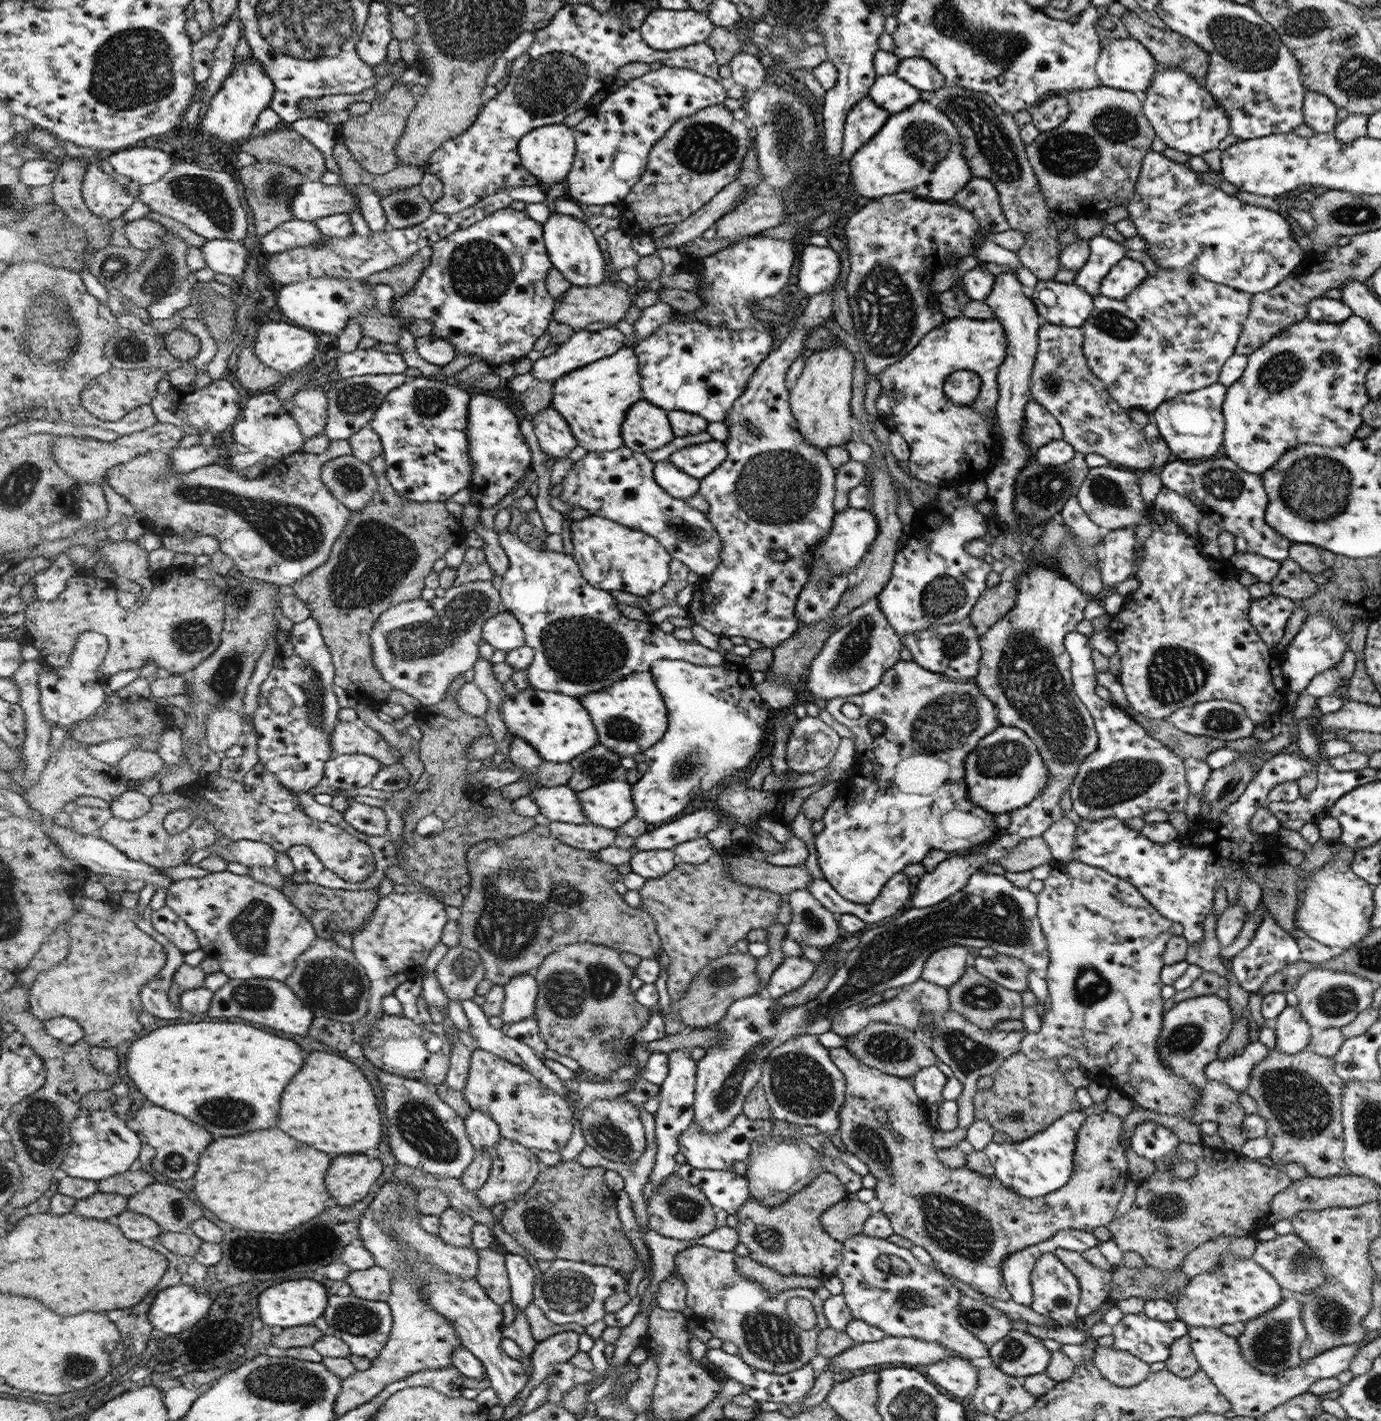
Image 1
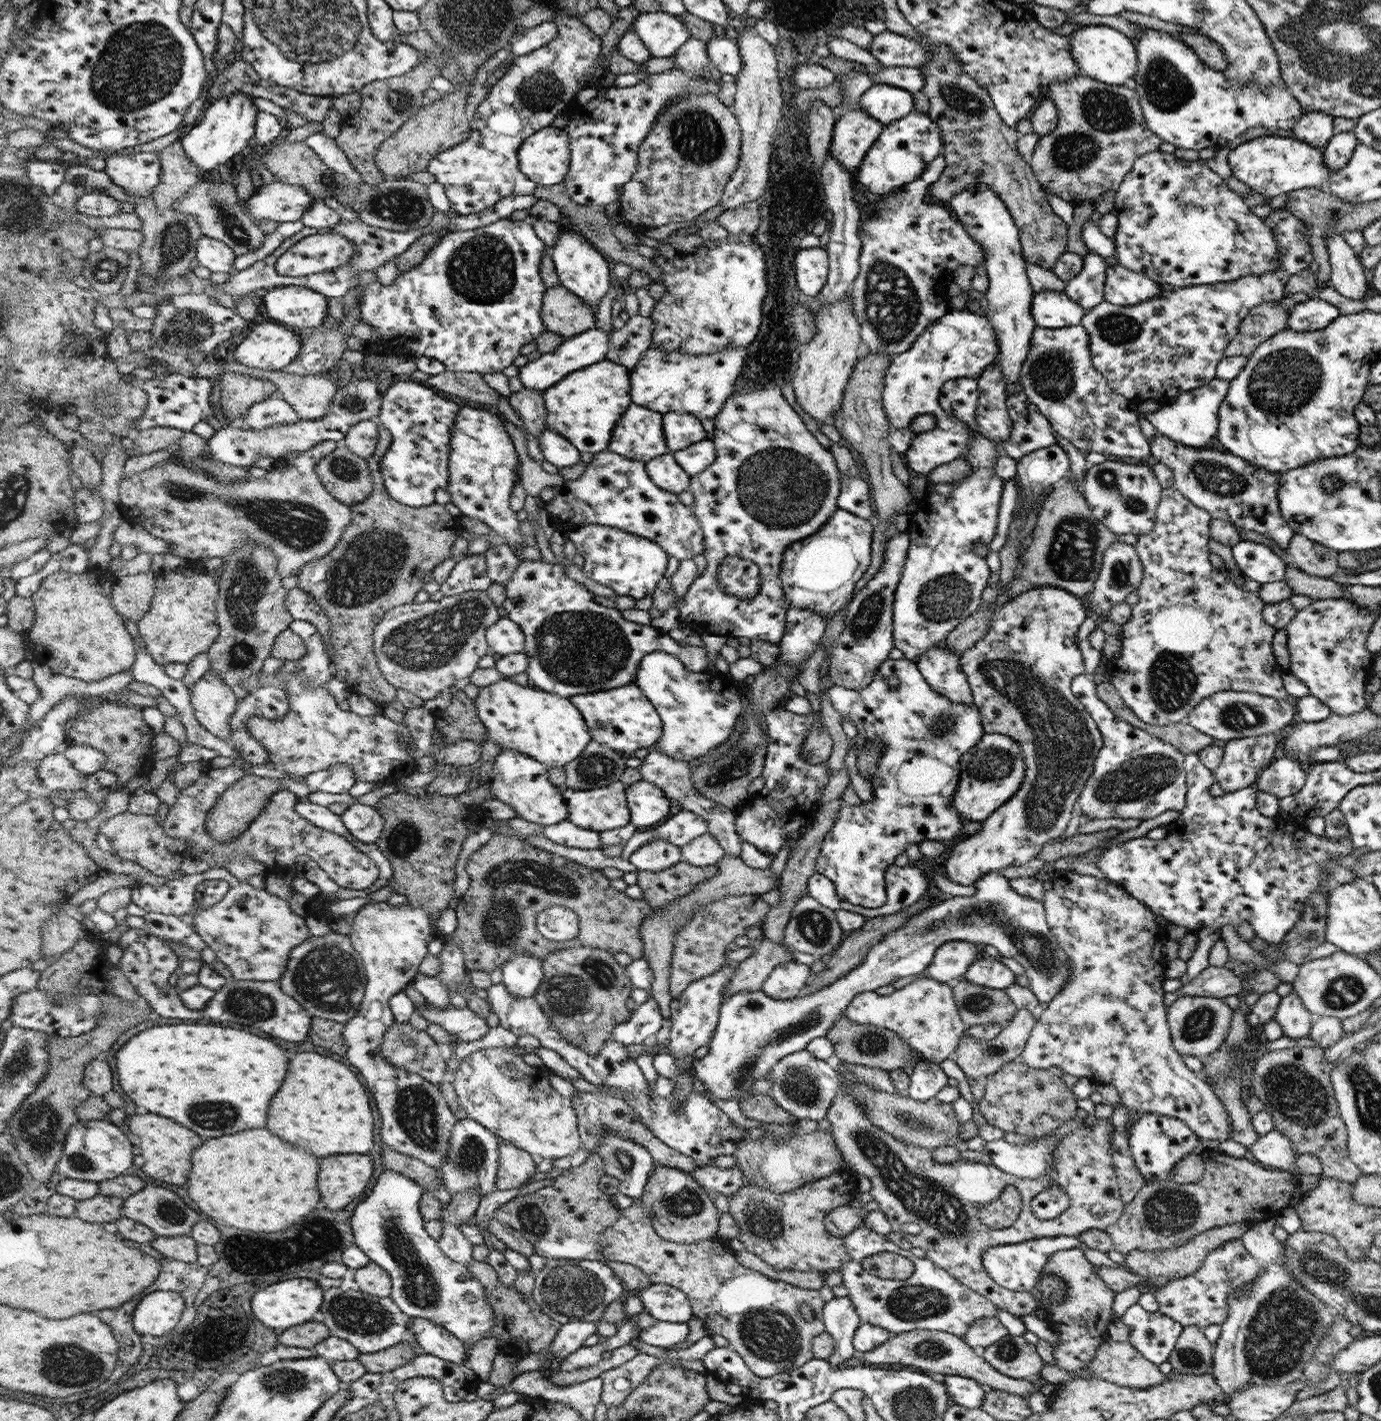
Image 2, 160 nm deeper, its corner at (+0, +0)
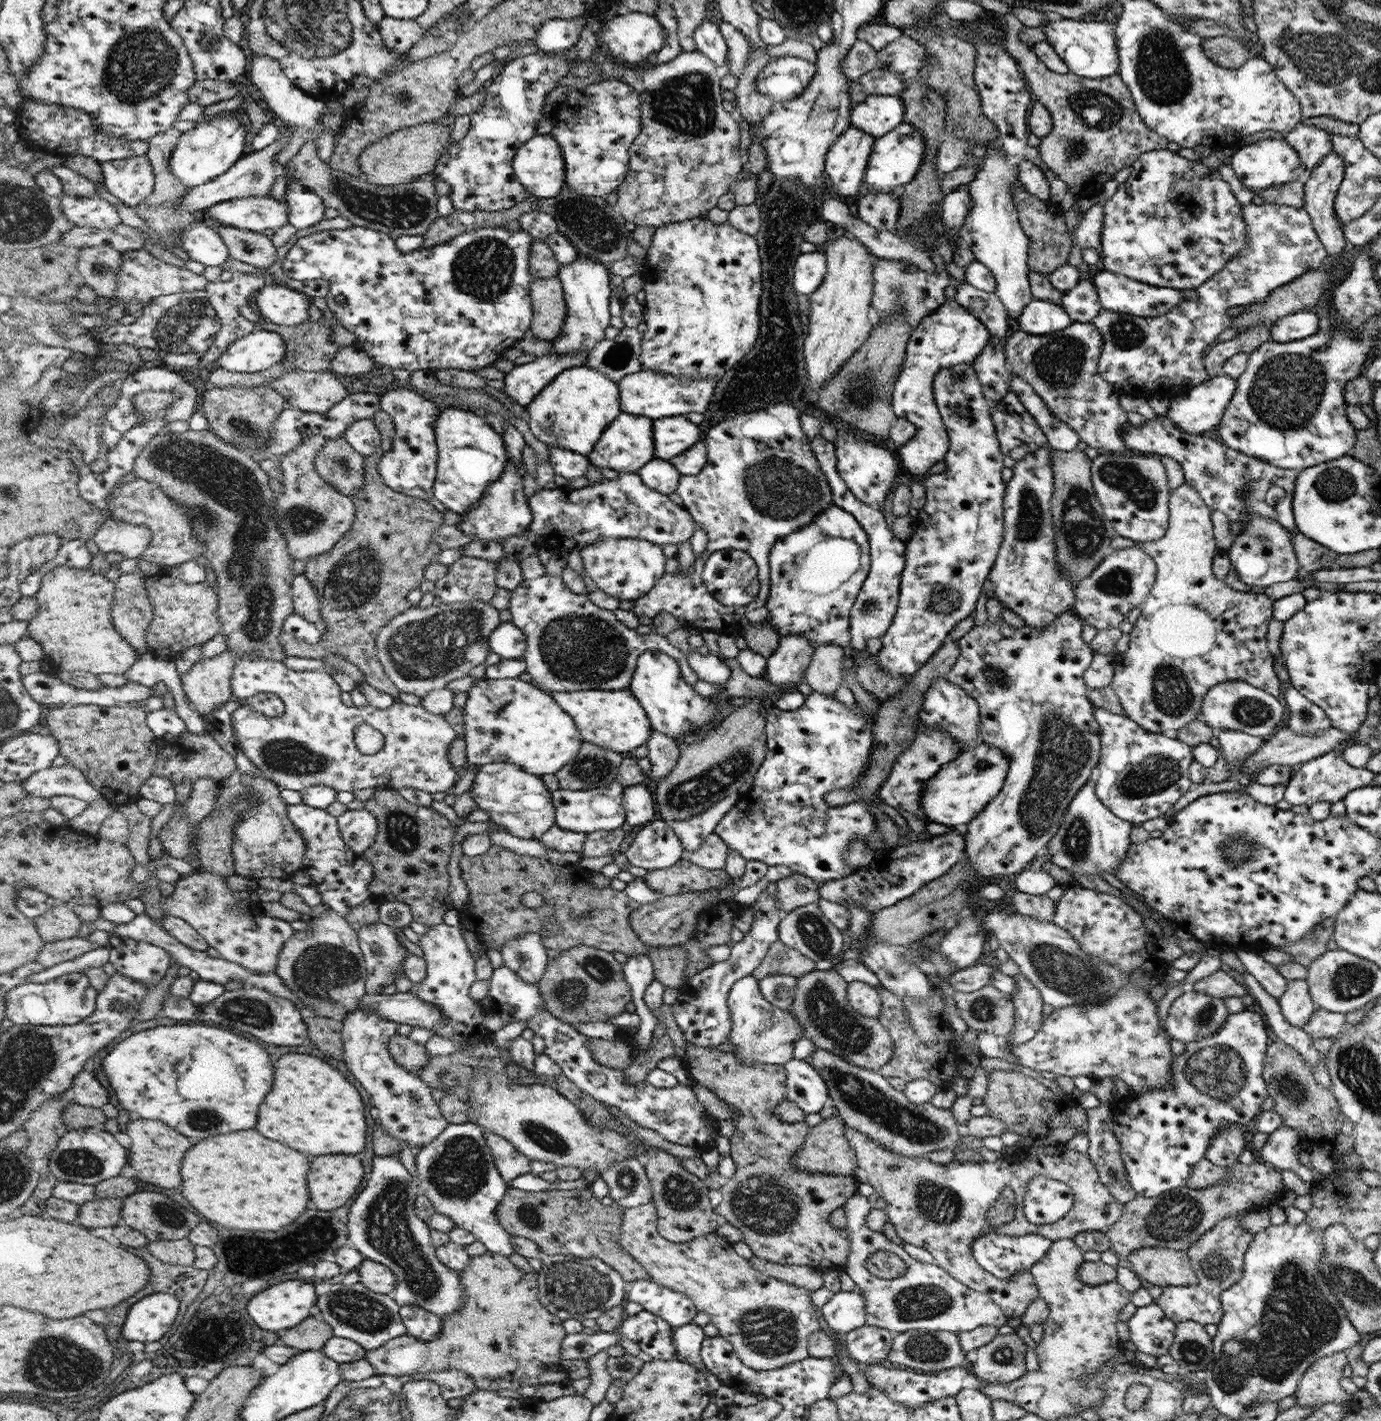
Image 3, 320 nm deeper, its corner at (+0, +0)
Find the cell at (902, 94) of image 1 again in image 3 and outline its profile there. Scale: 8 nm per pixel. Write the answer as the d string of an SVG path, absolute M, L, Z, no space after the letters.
M872 94L868 95L862 103L854 105L851 113L851 126L871 134L877 140L877 138L894 130L898 125L903 124L905 116L906 110L904 110L903 99L899 95L884 96L882 94Z

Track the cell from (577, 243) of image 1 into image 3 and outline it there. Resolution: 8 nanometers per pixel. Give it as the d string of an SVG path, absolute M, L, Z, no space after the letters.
M577 256L572 264L562 265L557 277L563 283L567 314L563 334L551 341L551 354L574 354L591 351L598 342L604 340L604 330L610 324L608 298L610 298L611 276L606 265L586 256Z

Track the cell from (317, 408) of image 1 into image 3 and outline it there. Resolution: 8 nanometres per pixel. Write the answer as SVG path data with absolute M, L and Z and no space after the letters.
M287 372L277 378L271 378L267 382L268 386L274 387L283 397L294 407L303 411L323 413L330 410L332 406L338 404L348 394L341 380L334 372Z

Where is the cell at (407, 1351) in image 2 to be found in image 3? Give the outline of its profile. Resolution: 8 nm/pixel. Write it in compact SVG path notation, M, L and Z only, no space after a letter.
M486 1251L482 1256L471 1258L468 1267L459 1274L462 1279L465 1298L461 1309L441 1318L441 1331L429 1341L416 1340L412 1335L403 1335L388 1341L380 1349L367 1351L365 1359L375 1368L377 1374L421 1377L426 1372L438 1372L445 1368L455 1368L470 1376L478 1389L482 1390L517 1390L522 1386L540 1384L568 1384L589 1376L587 1361L564 1359L561 1357L563 1341L567 1331L563 1320L553 1315L543 1306L539 1298L539 1278L536 1271L526 1274L516 1268L509 1258L494 1252Z

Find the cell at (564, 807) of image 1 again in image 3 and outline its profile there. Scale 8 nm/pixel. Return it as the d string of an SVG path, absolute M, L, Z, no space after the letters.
M491 762L479 765L471 788L477 808L486 810L490 814L489 820L503 826L512 836L538 841L548 829L556 825L554 799L544 785L543 778L522 770L515 763Z

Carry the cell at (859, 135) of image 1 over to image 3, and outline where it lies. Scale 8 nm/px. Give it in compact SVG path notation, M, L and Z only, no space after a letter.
M855 126L837 138L827 154L825 172L832 182L832 193L852 203L864 181L876 139Z

